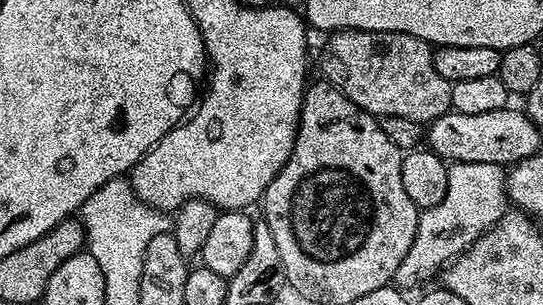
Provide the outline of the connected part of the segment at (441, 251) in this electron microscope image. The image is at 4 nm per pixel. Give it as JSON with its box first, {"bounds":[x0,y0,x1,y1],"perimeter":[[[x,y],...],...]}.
{"bounds":[395,163,507,288],"perimeter":[[[449,163],[447,191],[437,205],[417,216],[415,241],[399,265],[395,279],[402,288],[425,283],[469,248],[484,231],[491,230],[507,210],[507,171],[500,163]]]}

